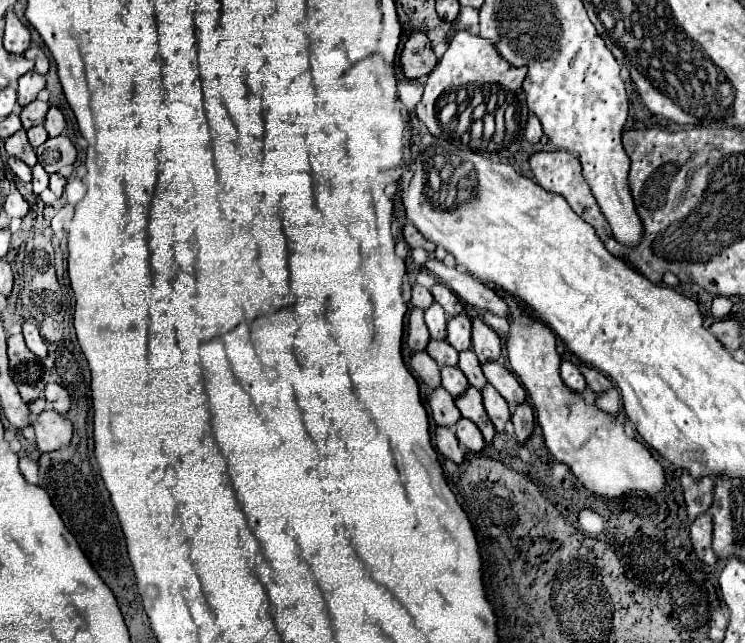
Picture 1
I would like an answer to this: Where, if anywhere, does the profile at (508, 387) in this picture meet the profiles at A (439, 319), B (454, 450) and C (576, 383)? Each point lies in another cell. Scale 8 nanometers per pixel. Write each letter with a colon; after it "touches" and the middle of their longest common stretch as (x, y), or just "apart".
A: apart
B: apart
C: apart

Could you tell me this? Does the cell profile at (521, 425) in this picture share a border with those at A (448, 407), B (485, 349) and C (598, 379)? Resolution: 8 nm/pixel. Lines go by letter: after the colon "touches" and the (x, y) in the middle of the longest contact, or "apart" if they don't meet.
A: apart
B: apart
C: apart

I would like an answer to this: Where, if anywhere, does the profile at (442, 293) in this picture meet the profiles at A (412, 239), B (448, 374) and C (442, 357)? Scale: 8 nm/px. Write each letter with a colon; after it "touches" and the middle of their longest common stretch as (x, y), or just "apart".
A: apart
B: apart
C: apart

